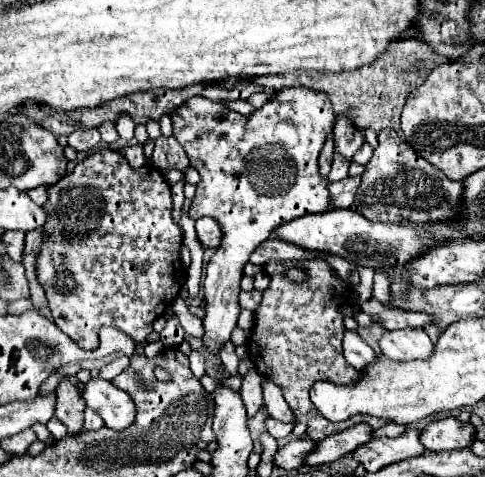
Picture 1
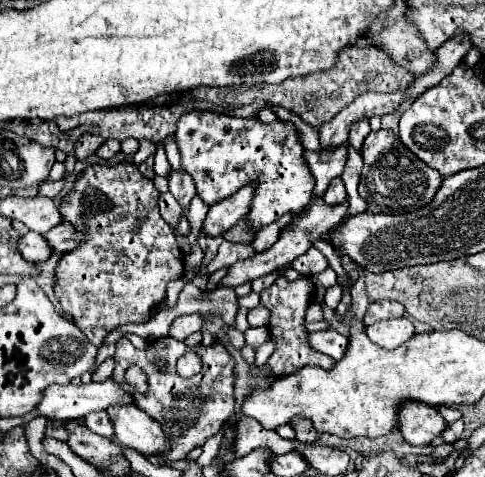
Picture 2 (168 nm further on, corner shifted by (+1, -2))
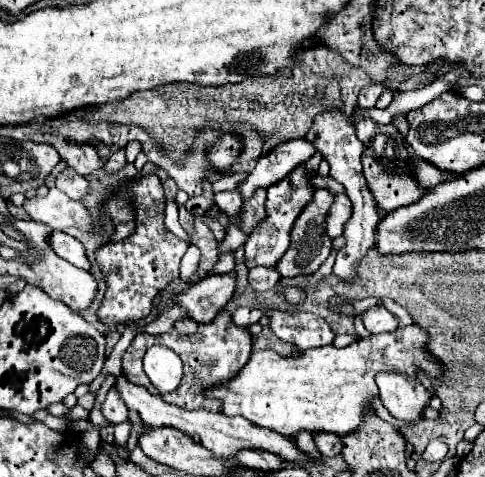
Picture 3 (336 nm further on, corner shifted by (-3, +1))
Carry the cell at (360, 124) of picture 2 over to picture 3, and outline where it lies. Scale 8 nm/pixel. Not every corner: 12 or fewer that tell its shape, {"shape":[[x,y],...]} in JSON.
{"shape":[[384,83],[360,91],[358,107],[372,109],[378,97],[388,91]]}

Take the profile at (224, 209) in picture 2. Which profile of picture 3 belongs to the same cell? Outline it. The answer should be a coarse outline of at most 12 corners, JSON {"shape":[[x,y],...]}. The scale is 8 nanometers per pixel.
{"shape":[[306,139],[280,143],[258,159],[236,191],[248,201],[284,179],[316,149]]}

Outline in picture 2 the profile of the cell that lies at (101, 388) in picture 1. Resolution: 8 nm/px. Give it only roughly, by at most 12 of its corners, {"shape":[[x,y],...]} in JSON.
{"shape":[[112,406],[120,444],[142,456],[164,454],[160,422],[138,406]]}

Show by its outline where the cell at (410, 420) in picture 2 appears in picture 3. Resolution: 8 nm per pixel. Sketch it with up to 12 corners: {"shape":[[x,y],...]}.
{"shape":[[378,373],[380,401],[416,425],[432,393],[414,377]]}

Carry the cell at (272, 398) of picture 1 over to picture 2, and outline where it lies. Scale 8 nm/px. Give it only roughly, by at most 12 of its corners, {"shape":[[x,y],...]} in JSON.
{"shape":[[308,420],[292,422],[296,440],[316,442],[320,432],[316,432]]}

